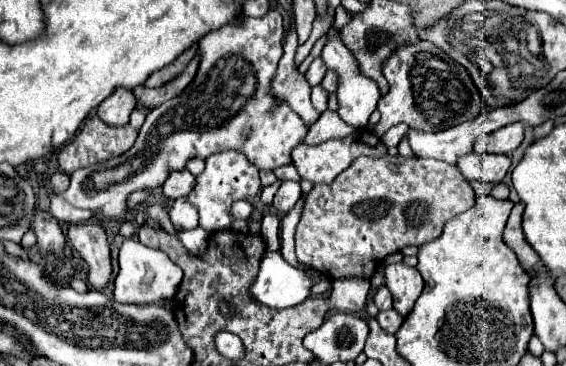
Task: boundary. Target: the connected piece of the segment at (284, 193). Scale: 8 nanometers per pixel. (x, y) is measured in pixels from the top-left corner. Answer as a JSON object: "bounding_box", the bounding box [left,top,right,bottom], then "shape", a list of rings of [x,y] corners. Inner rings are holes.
{"bounding_box":[273,181,301,213],"shape":[[[281,181],[281,187],[279,187],[279,191],[275,193],[275,199],[273,199],[273,207],[281,213],[289,213],[295,207],[295,203],[299,201],[299,197],[301,197],[299,183]]]}

